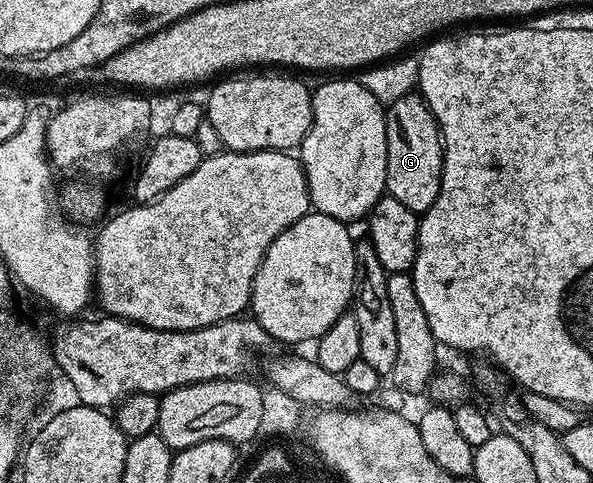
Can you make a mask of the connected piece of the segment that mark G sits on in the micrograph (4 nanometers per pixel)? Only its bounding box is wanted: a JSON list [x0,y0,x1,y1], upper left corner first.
[385,92,445,216]

